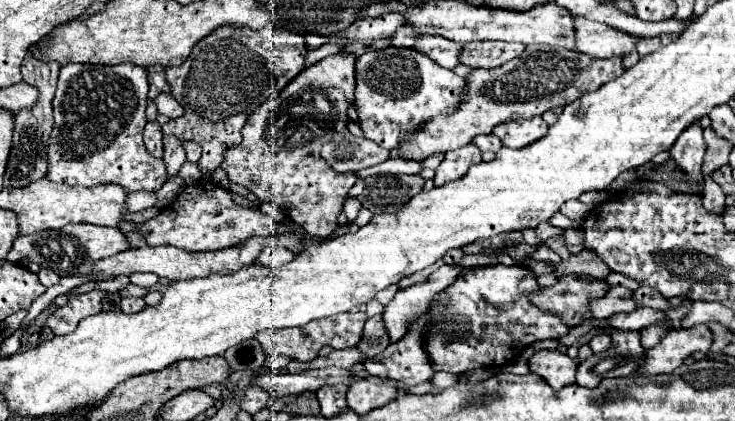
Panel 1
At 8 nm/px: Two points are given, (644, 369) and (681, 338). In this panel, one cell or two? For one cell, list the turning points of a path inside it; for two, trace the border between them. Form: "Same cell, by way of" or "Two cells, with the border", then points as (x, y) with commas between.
Same cell, by way of (649, 367), (668, 349)

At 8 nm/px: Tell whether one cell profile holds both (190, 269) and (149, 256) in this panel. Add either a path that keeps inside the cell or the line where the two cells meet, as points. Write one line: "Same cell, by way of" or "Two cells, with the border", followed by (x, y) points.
Same cell, by way of (170, 264)

